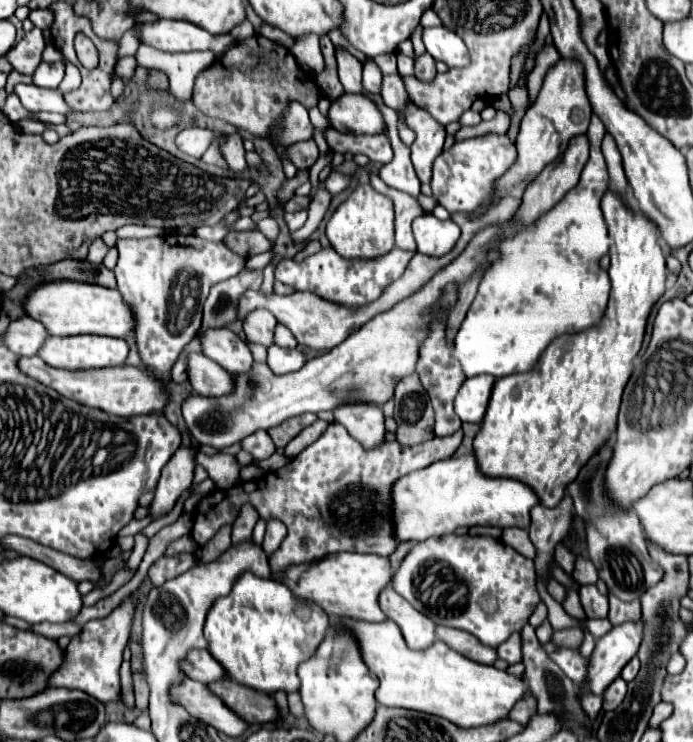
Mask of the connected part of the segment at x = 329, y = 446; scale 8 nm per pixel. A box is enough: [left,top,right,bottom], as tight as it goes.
[191,422,463,572]

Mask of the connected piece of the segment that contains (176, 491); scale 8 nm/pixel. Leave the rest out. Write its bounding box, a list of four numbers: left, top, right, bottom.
[151,446,197,516]

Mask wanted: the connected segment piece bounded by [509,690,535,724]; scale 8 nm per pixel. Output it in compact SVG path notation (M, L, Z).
M527 690L527 700L515 704L515 708L511 708L509 712L509 718L521 722L521 724L527 724L527 720L535 714L535 696L531 690Z

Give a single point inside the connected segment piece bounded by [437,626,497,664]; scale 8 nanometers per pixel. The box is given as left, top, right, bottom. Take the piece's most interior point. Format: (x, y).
(462, 642)

